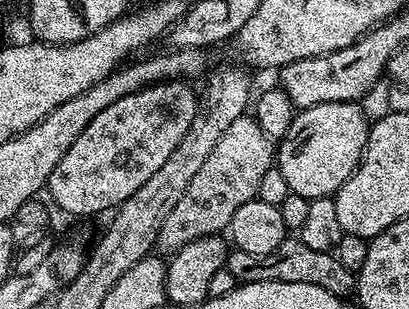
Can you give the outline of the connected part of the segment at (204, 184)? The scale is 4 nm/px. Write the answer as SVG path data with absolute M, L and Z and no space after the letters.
M249 114L235 118L235 122L231 122L231 126L223 133L223 138L215 142L211 154L207 154L195 178L191 178L187 190L183 190L183 198L175 202L175 210L167 214L167 222L163 222L157 235L156 247L162 248L162 253L172 254L187 246L187 242L224 233L231 218L235 218L235 210L239 210L243 202L257 199L263 174L267 174L267 170L274 166L274 141L263 134L256 118Z

